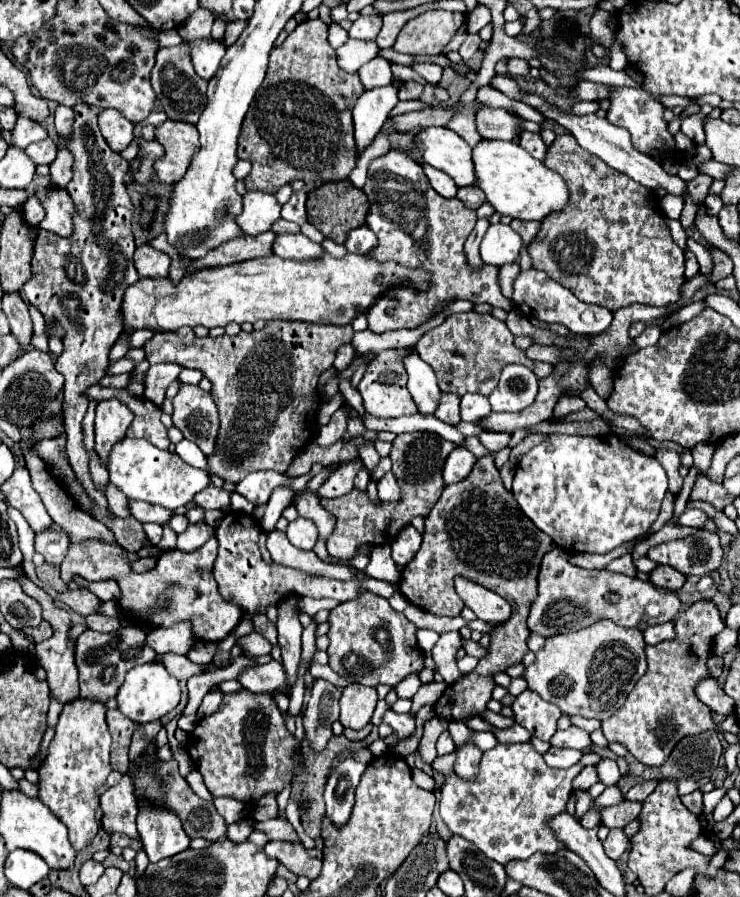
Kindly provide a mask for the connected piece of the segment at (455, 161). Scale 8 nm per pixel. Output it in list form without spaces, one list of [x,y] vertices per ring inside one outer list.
[[[428,126],[416,136],[414,146],[420,150],[422,160],[430,166],[444,170],[456,186],[476,184],[472,148],[460,134],[446,126]]]

